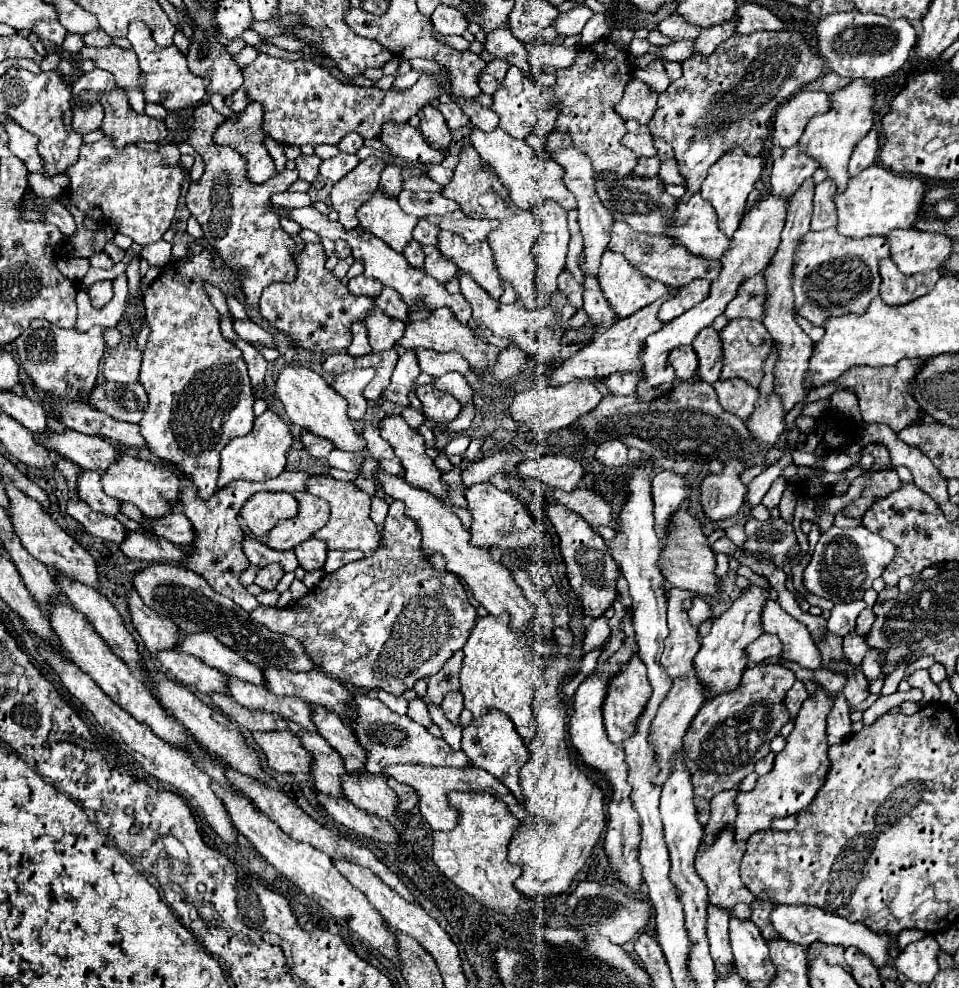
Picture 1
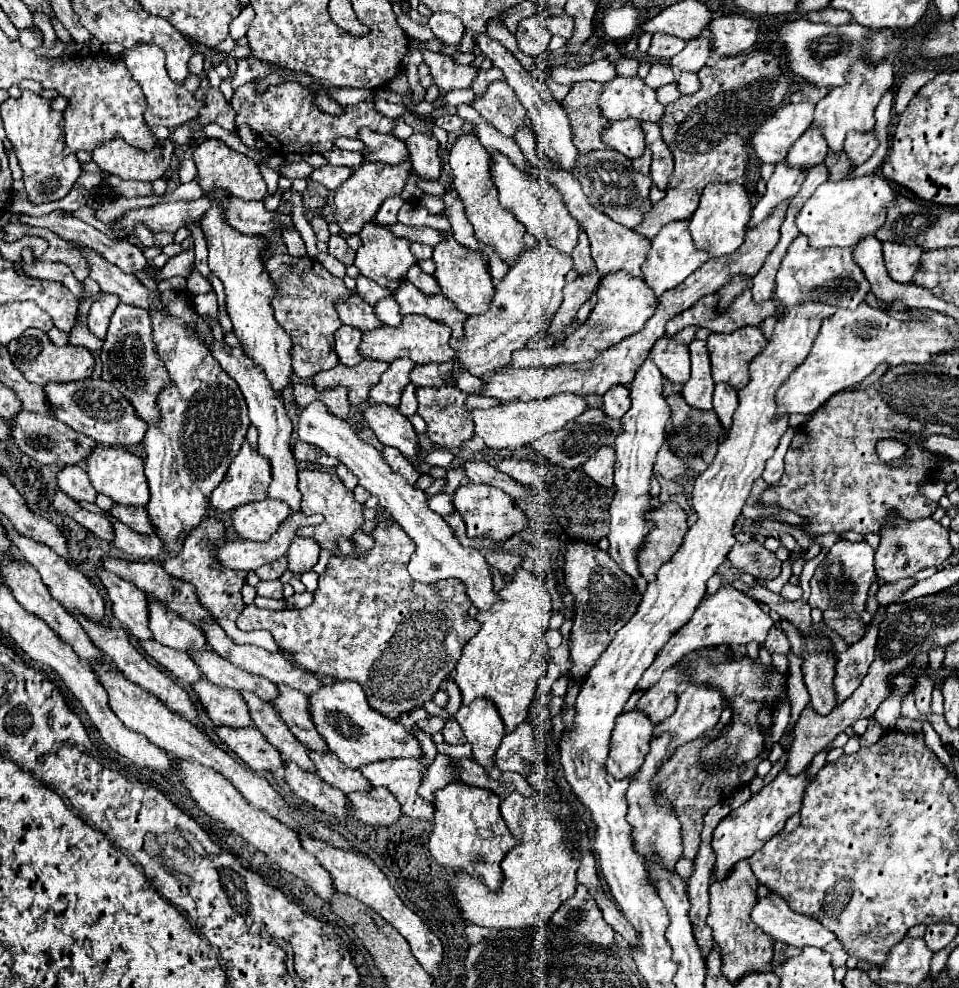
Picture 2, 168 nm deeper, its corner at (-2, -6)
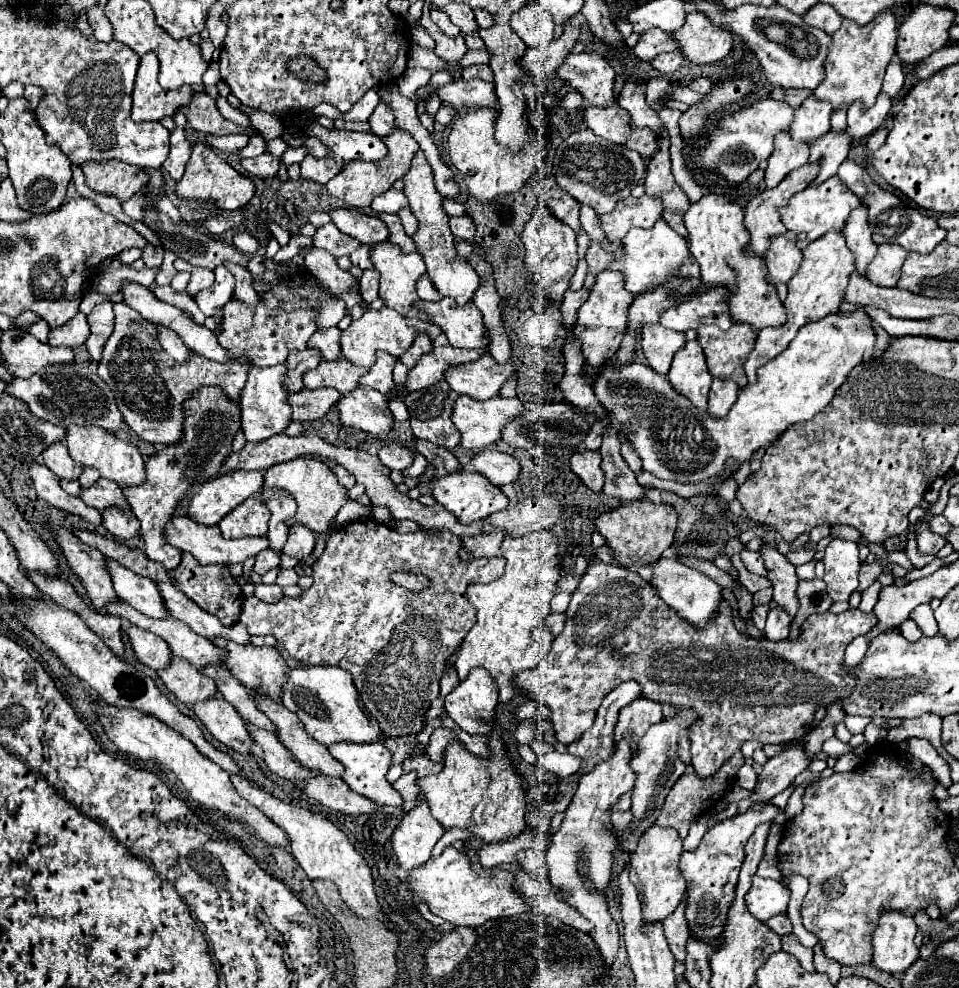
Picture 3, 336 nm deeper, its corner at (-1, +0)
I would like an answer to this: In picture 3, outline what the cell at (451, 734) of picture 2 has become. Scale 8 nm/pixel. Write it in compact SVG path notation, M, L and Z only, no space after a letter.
M440 727L432 733L430 737L430 747L428 747L428 755L430 759L434 761L442 761L444 759L444 751L446 747L456 739L456 731L454 729L446 729L446 727Z

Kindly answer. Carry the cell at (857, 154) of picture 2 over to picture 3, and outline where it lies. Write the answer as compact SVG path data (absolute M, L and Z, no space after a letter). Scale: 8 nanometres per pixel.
M880 93L878 101L870 109L862 109L862 105L850 105L846 133L854 141L860 141L860 139L872 135L876 129L882 127L890 107L892 107L892 99L886 93Z

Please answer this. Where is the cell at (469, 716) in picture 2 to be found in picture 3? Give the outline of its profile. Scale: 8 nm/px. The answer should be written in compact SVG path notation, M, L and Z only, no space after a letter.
M472 669L464 683L446 695L444 707L460 729L470 735L488 735L496 717L498 687L484 669Z

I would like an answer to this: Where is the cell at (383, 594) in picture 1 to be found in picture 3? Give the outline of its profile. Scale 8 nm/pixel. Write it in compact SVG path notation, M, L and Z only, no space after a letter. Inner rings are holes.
M360 519L360 521L352 521L344 527L340 527L338 531L334 531L328 539L328 545L326 545L326 551L324 555L314 563L314 583L312 587L298 599L290 599L290 597L282 597L278 603L264 603L260 601L258 597L250 595L244 599L244 605L242 605L242 615L240 615L240 621L248 627L248 633L250 635L272 635L276 637L278 645L288 651L288 655L292 659L298 659L300 663L304 665L336 665L336 667L342 667L346 671L352 673L354 677L354 683L356 683L356 689L360 693L360 699L362 703L366 705L366 709L370 711L370 715L374 715L374 719L378 719L378 723L382 725L382 733L386 733L386 737L394 737L394 735L408 735L408 733L420 733L422 727L424 727L424 713L428 711L432 699L438 697L438 689L440 689L440 679L442 679L442 673L444 673L444 667L446 667L446 661L450 655L456 653L456 649L460 647L462 639L466 637L466 633L474 627L476 623L476 609L470 605L468 597L466 597L466 587L468 583L489 583L497 580L504 573L506 567L506 561L502 557L498 559L472 559L470 563L466 561L460 561L458 559L458 549L462 547L460 539L454 537L454 533L446 533L446 531L438 531L438 537L426 537L422 531L418 533L408 533L408 535L400 535L396 533L392 527L388 525L382 525L382 523L376 523L372 519ZM396 571L410 571L410 573L416 573L416 575L424 575L426 579L430 579L430 585L418 593L414 591L408 591L396 583L392 583L390 575L396 573Z

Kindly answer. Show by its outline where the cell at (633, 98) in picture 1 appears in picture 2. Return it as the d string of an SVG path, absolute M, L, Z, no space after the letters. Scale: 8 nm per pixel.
M613 77L603 83L599 109L611 121L627 117L639 121L659 121L665 111L665 107L657 101L655 91L645 85L641 77Z

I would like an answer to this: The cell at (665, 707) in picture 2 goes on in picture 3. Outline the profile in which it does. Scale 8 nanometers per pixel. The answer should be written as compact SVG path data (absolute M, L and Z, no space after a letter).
M638 697L630 705L626 705L626 709L622 709L622 713L618 715L614 741L620 741L630 731L632 733L632 751L636 751L638 741L648 731L648 727L662 719L664 719L662 705L658 701L652 701L648 697Z

